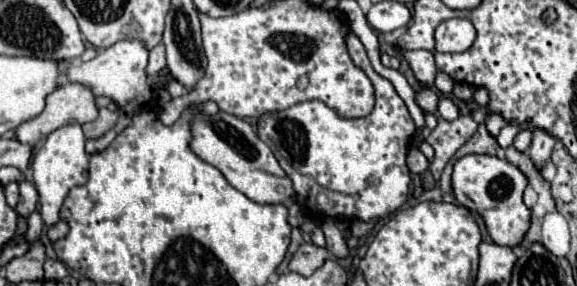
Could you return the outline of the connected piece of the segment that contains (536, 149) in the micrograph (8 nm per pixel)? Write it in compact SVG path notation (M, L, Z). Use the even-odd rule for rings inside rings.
M535 127L533 129L533 143L529 147L529 157L533 157L533 163L537 165L537 169L541 169L541 165L551 157L551 151L555 147L555 137L549 135L545 129Z

